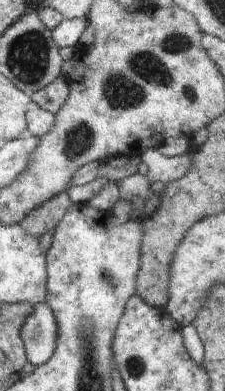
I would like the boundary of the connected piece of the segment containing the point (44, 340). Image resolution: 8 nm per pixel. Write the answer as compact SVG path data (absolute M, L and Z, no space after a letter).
M45 302L35 304L33 313L20 329L28 361L35 366L49 361L56 346L57 334L58 325L52 309Z

